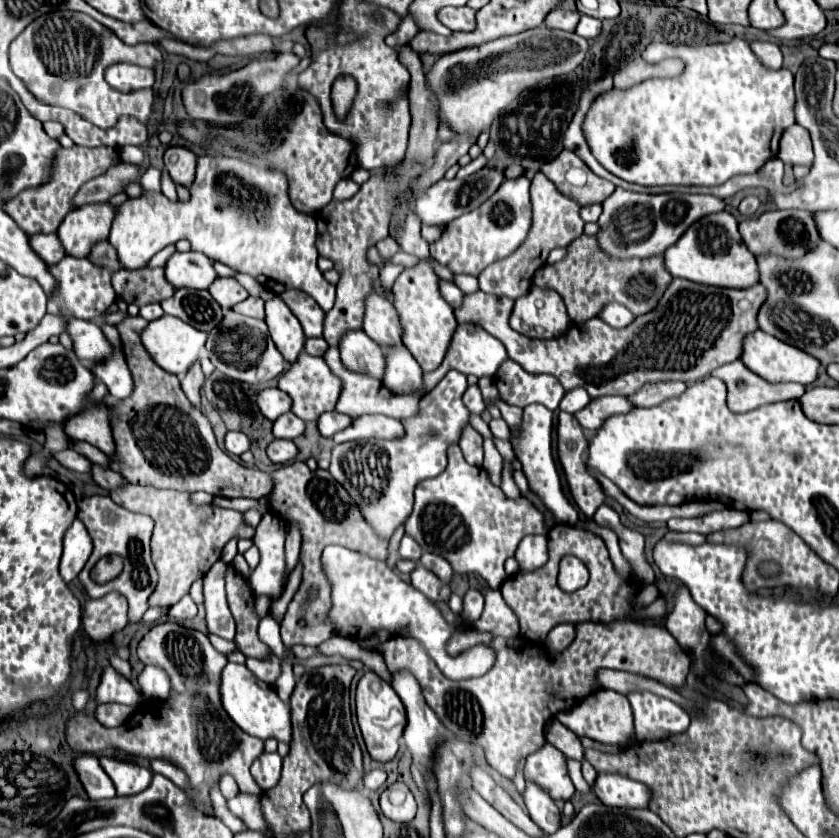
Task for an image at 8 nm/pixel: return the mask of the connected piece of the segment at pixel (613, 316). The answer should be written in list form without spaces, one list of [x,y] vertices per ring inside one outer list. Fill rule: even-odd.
[[[610,304],[608,308],[604,308],[600,312],[600,318],[606,320],[614,328],[626,328],[628,324],[634,322],[634,314],[628,308],[620,306],[620,304]]]

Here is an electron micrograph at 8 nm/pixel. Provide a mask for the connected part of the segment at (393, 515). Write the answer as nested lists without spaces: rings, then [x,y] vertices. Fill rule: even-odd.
[[[450,370],[440,384],[422,396],[418,412],[400,420],[404,436],[394,440],[362,440],[338,444],[332,450],[330,474],[348,488],[348,494],[360,504],[368,524],[390,538],[392,532],[410,516],[414,504],[414,488],[426,478],[434,478],[446,468],[446,450],[460,442],[464,426],[470,424],[470,412],[462,402],[468,388],[466,376],[458,370]]]

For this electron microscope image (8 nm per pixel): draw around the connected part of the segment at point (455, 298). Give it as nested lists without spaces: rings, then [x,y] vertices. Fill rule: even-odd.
[[[442,280],[442,284],[440,284],[440,292],[444,292],[448,304],[452,304],[454,308],[460,308],[460,306],[462,306],[464,292],[462,292],[454,282],[446,282],[446,280]]]

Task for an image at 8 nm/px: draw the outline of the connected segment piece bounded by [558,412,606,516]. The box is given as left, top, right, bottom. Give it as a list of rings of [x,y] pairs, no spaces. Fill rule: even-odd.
[[[560,412],[558,414],[558,458],[560,458],[560,464],[564,468],[564,474],[566,474],[566,480],[570,486],[570,494],[572,494],[574,502],[578,504],[580,512],[586,516],[594,516],[596,508],[600,504],[604,504],[606,492],[604,492],[602,484],[588,472],[588,466],[586,466],[588,454],[586,452],[588,452],[588,440],[586,440],[584,430],[578,424],[576,416],[568,414],[568,412]]]

